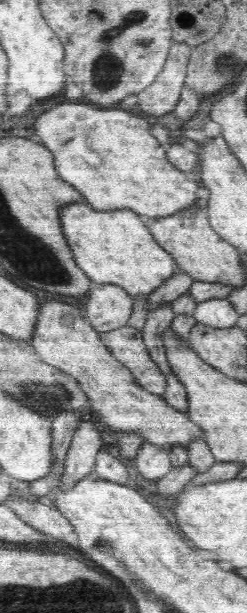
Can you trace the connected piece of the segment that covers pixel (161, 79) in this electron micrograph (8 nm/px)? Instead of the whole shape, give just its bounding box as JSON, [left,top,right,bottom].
[138,42,191,118]

